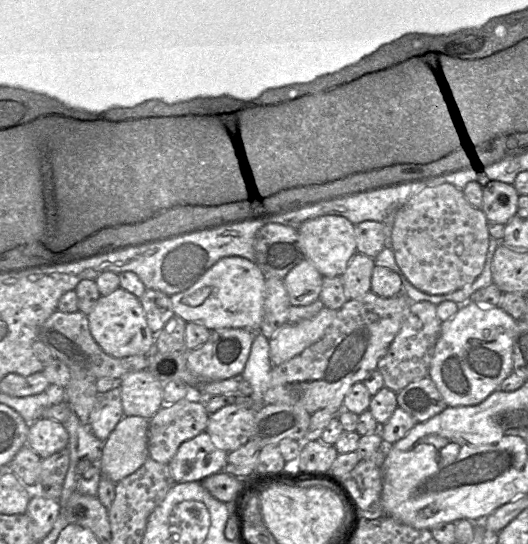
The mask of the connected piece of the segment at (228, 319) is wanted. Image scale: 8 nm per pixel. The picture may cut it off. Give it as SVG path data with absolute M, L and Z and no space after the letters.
M237 256L224 257L190 288L171 295L172 309L185 322L199 323L210 331L245 329L257 333L263 319L265 280L256 263Z

